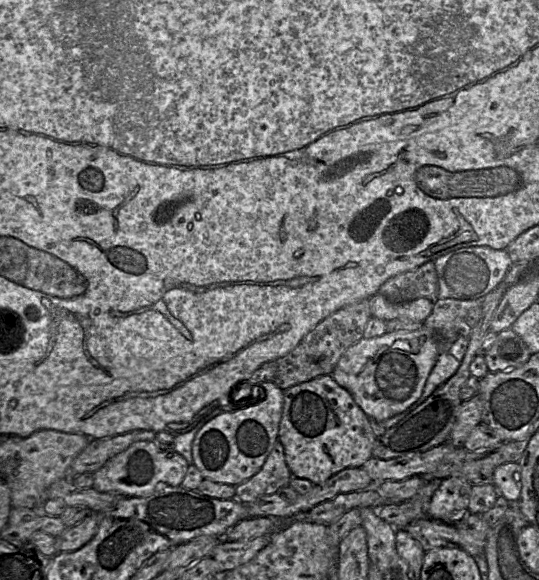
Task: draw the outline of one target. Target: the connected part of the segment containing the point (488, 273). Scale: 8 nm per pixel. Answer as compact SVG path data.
M476 246L448 252L434 261L438 277L437 299L481 299L502 282L511 264L506 249Z

